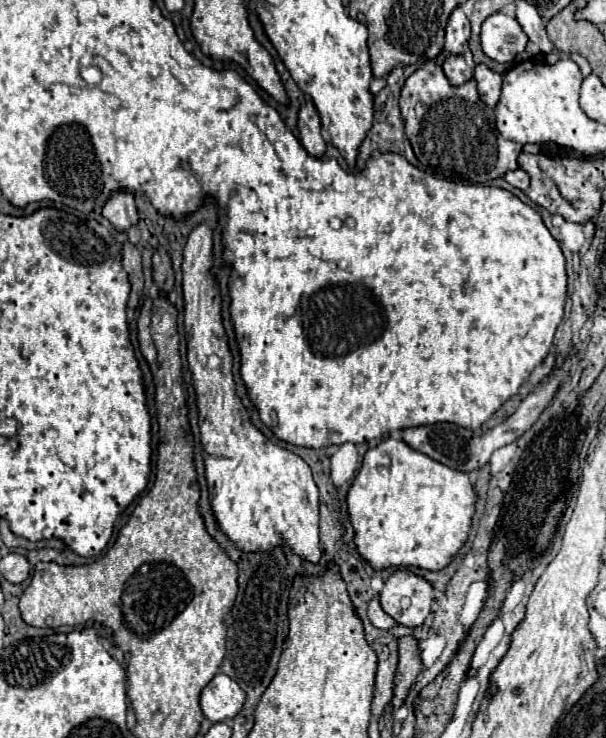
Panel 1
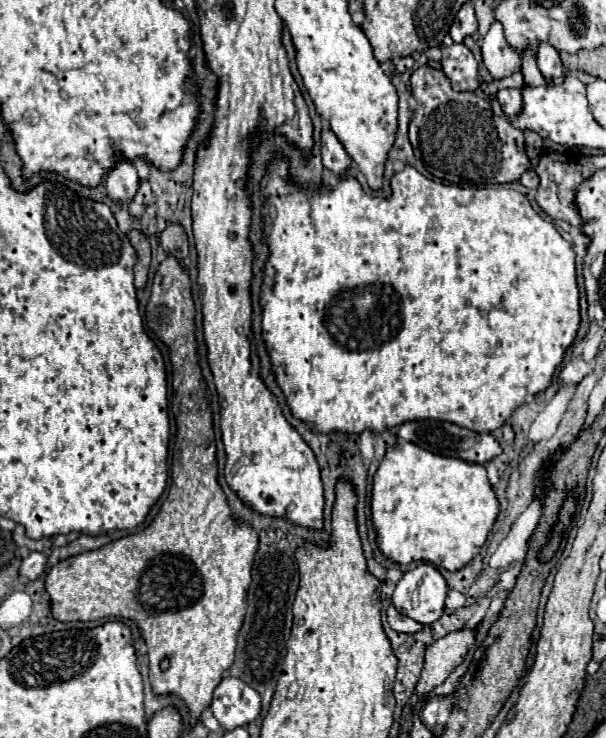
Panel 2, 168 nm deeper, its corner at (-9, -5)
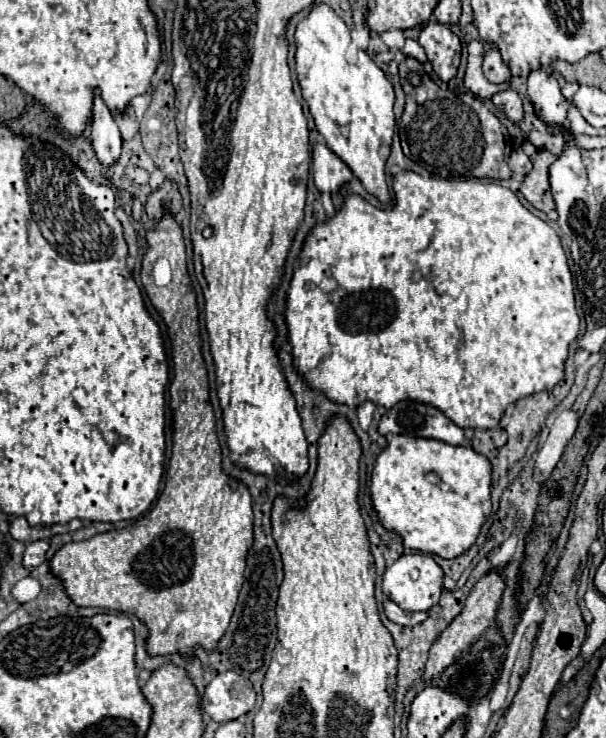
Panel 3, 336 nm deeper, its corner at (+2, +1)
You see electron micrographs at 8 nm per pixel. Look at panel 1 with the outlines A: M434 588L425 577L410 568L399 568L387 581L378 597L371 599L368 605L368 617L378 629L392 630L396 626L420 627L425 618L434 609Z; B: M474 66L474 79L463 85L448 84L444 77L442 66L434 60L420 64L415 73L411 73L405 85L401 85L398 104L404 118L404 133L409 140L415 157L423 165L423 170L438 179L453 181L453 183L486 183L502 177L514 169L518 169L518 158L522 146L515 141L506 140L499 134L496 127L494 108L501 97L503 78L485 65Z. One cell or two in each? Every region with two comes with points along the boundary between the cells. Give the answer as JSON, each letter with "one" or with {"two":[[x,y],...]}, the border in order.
{"A":{"two":[[378,597],[380,606],[398,625]]},"B":{"two":[[474,79],[478,96],[493,108]]}}

